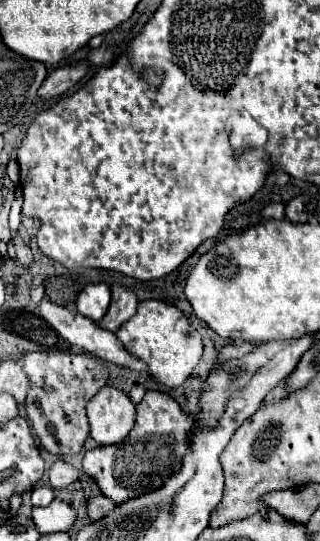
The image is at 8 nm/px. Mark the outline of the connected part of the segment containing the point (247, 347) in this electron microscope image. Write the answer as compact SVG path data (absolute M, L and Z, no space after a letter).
M241 343L241 345L227 345L227 347L223 347L221 351L219 351L219 357L217 357L217 361L223 361L223 359L233 359L233 357L239 357L239 355L245 355L245 353L249 353L249 351L253 351L257 345L253 345L253 343Z

